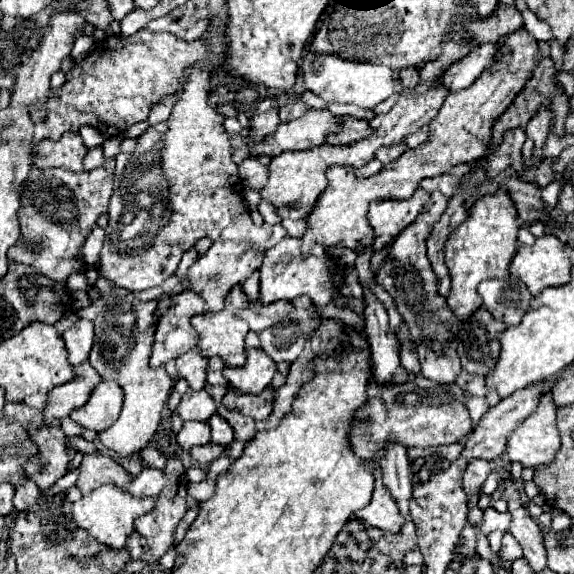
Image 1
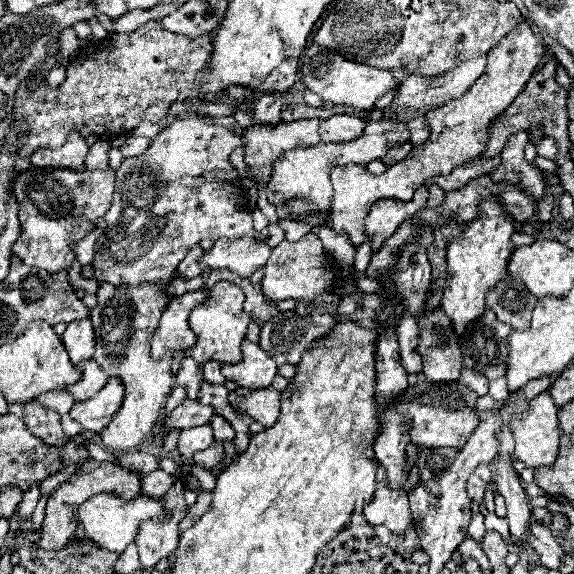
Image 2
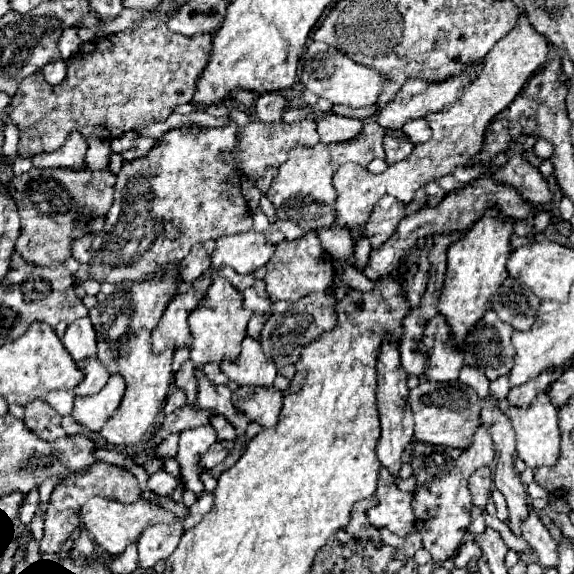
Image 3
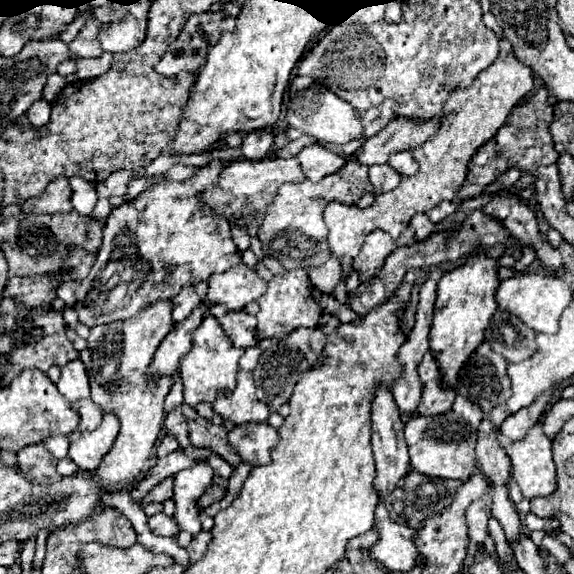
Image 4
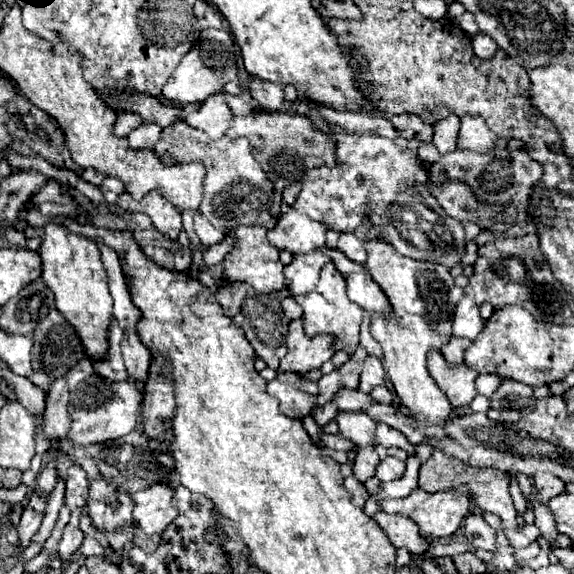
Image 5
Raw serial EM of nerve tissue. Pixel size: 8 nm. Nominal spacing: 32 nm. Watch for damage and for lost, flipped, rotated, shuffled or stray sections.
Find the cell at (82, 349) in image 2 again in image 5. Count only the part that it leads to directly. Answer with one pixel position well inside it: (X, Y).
(466, 322)

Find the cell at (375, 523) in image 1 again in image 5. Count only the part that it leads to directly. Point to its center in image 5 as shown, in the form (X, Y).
(152, 511)

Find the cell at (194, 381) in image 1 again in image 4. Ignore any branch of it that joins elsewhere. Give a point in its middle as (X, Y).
(175, 424)

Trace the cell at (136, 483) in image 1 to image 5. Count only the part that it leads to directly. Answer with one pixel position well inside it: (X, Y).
(390, 469)

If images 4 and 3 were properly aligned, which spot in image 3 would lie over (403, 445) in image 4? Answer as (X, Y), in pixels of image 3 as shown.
(409, 411)

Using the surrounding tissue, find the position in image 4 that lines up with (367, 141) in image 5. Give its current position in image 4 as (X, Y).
(163, 197)

